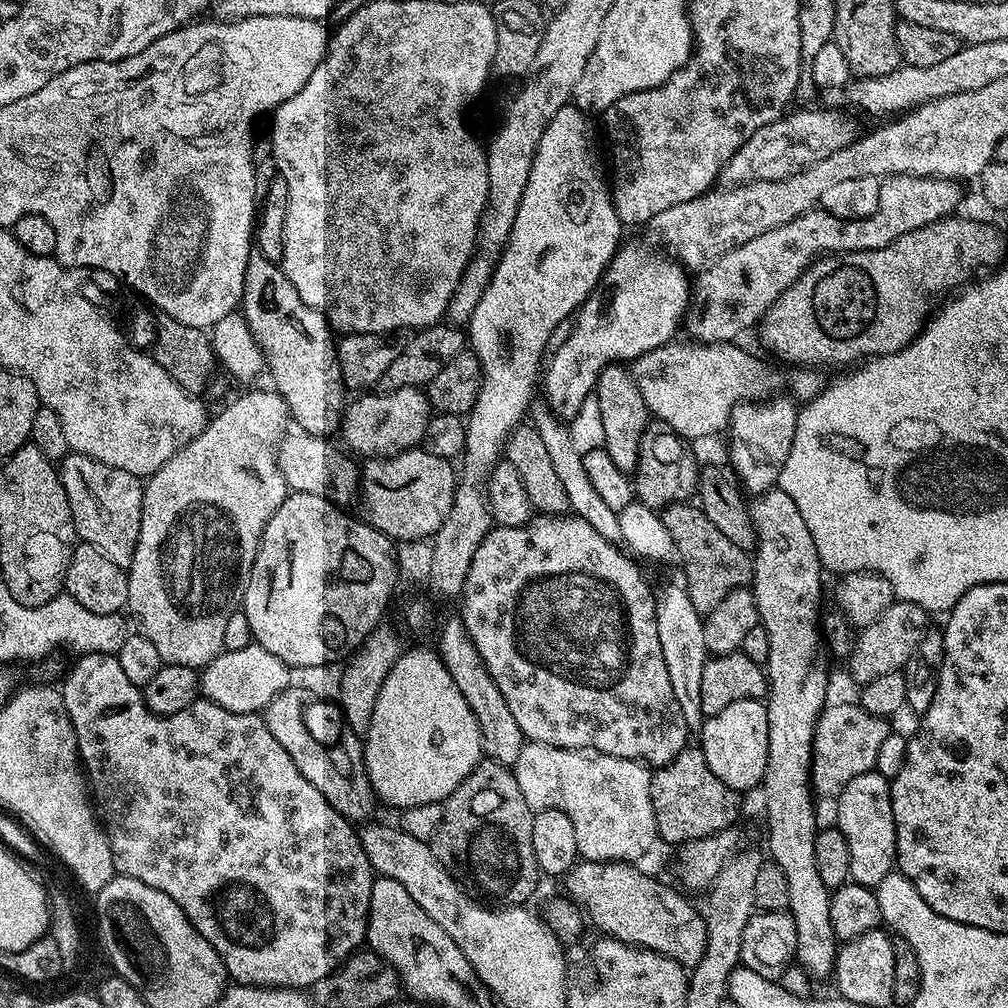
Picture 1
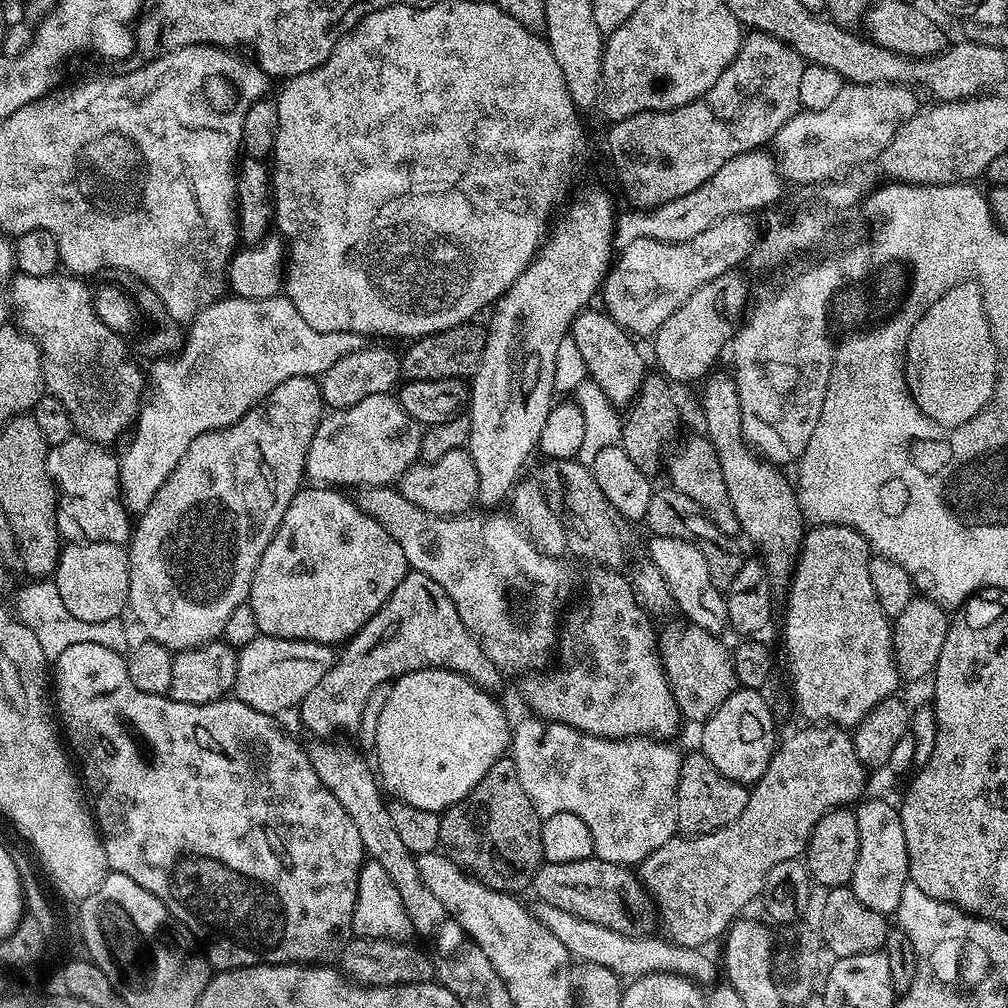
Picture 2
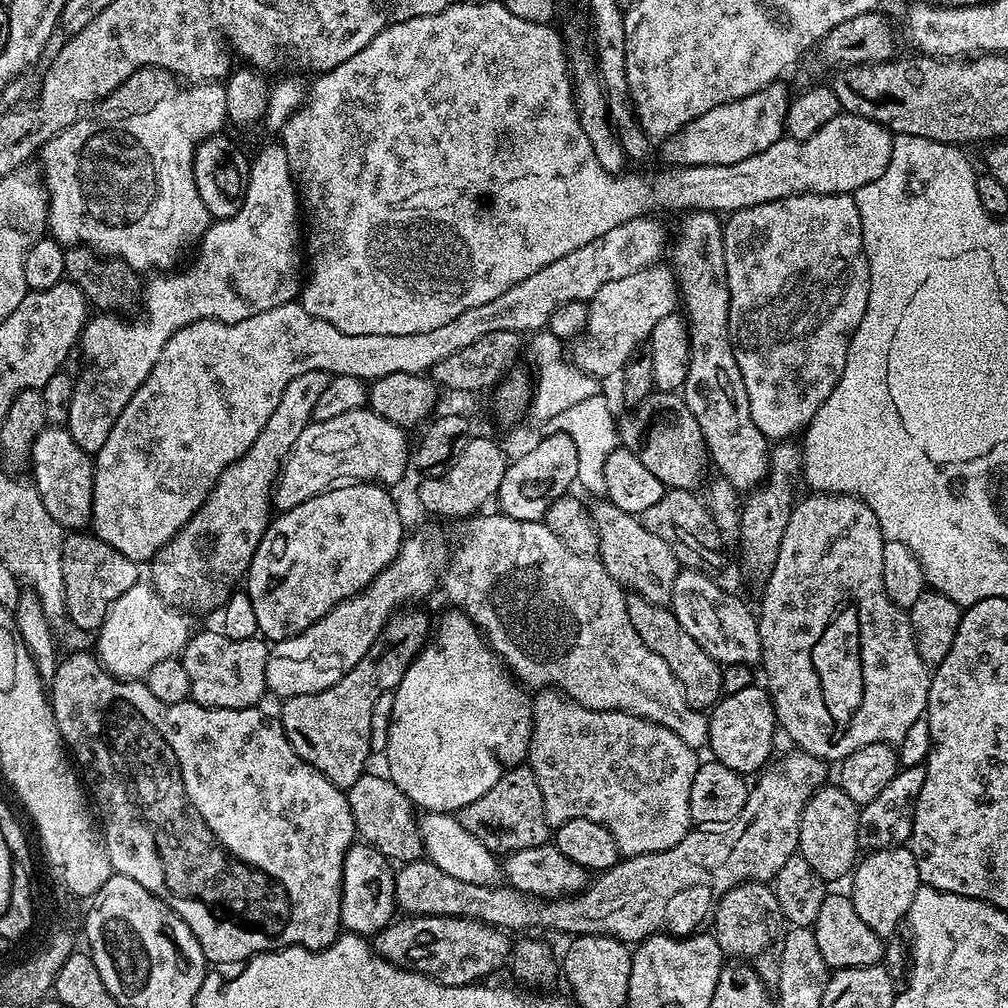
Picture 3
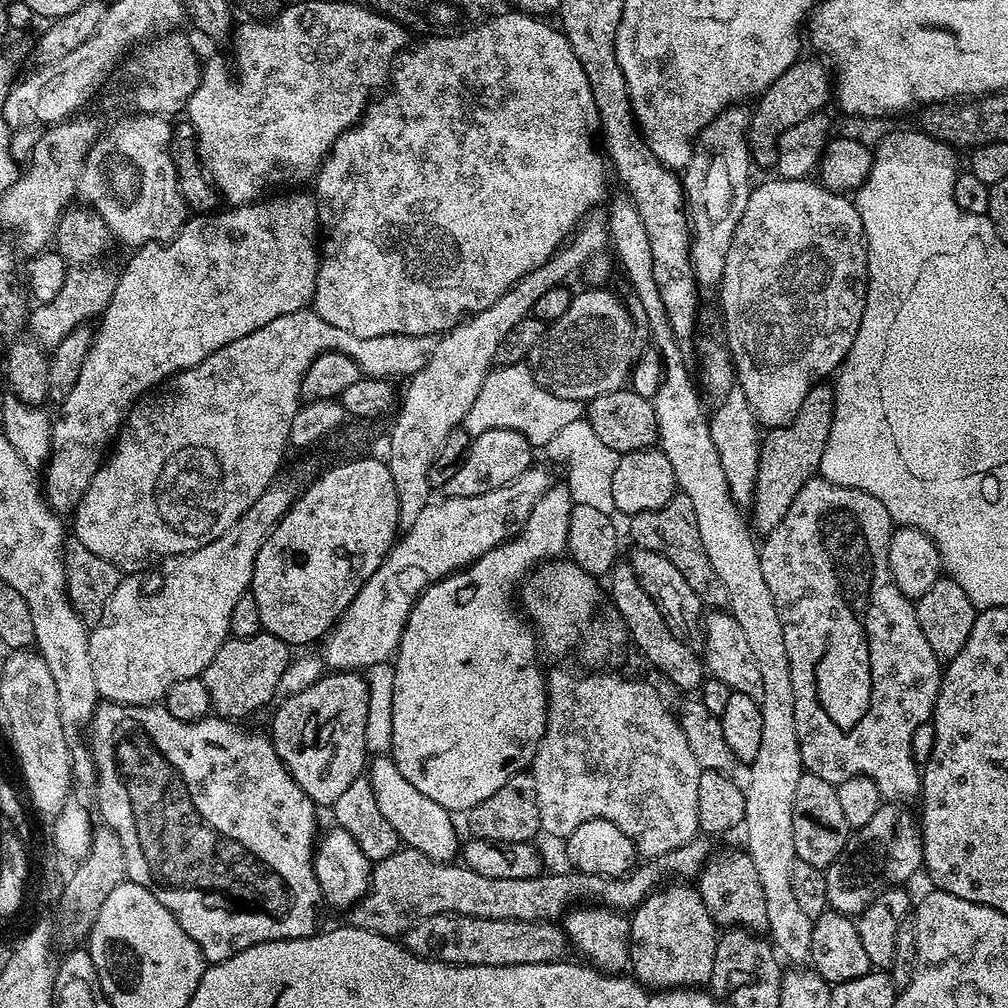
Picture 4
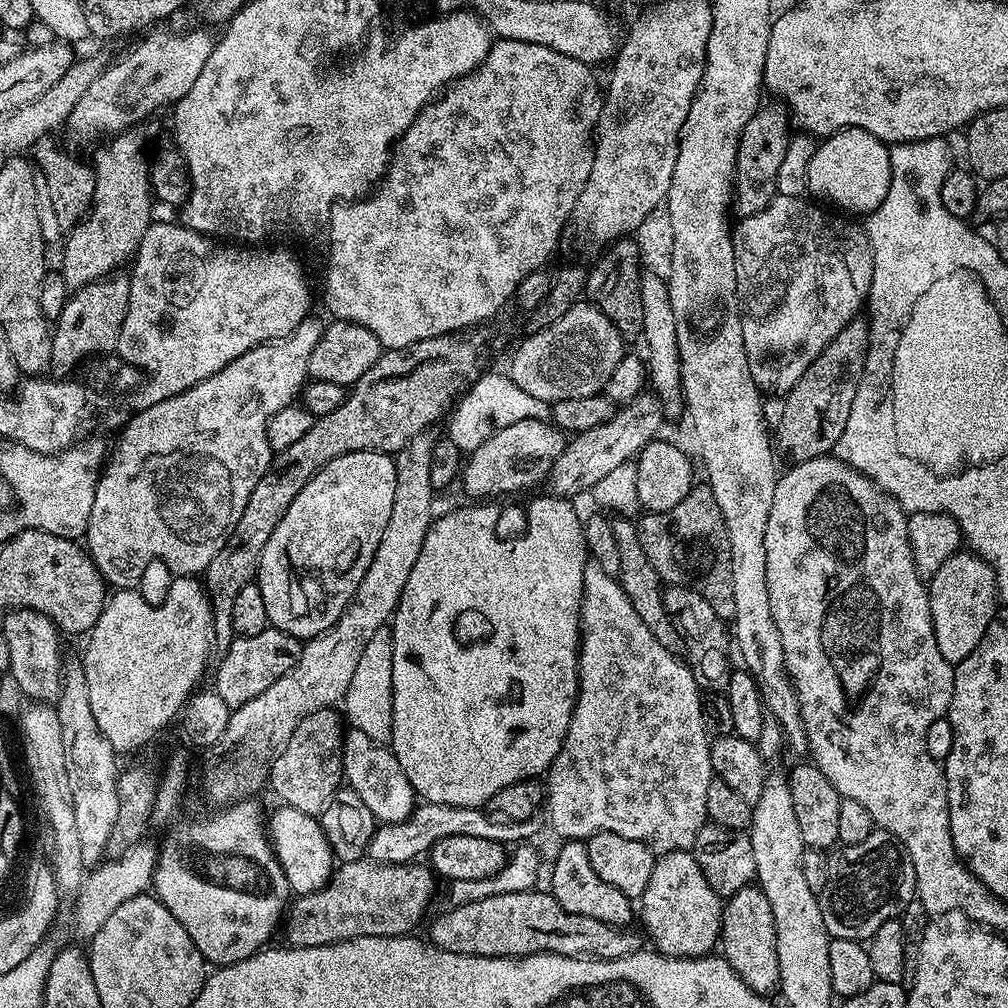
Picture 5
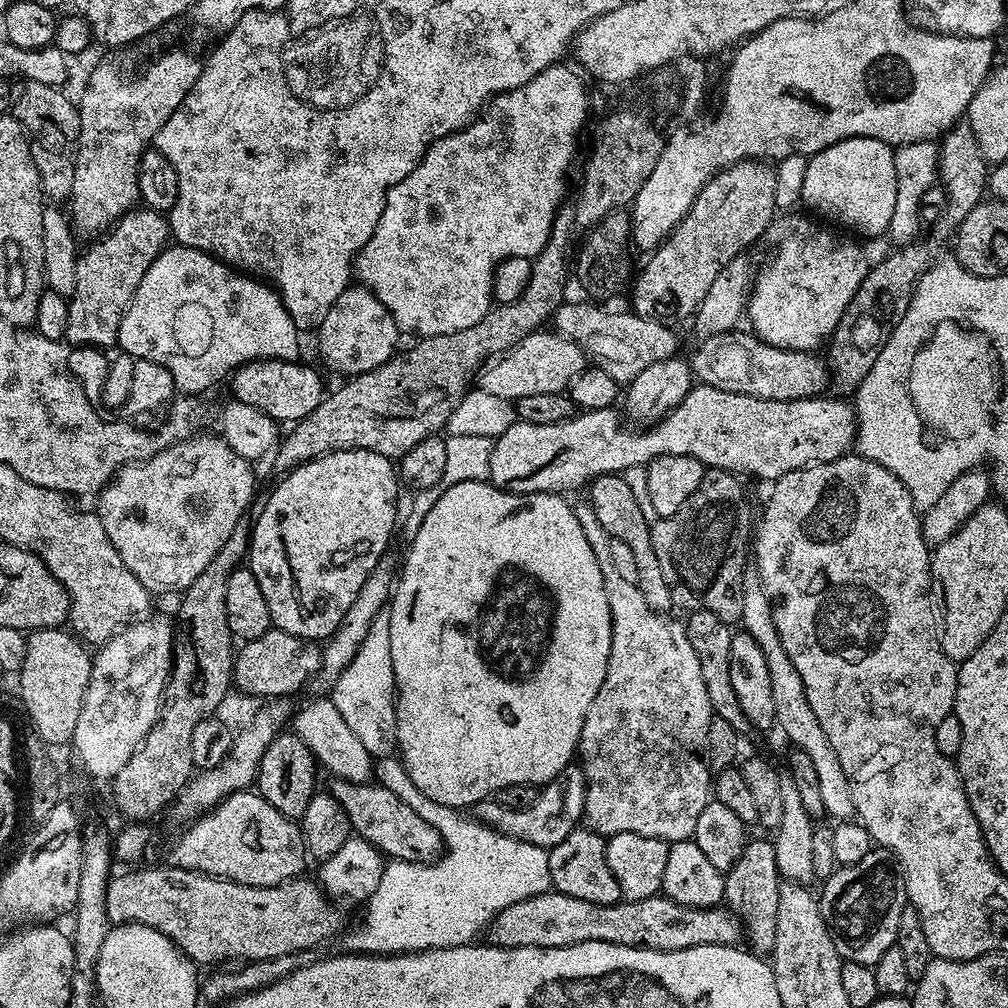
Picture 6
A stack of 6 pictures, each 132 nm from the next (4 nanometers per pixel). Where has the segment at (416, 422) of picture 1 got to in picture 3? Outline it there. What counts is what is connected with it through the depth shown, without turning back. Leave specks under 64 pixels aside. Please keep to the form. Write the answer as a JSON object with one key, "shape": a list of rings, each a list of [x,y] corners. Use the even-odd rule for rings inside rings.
{"shape":[[[367,406],[350,410],[350,414],[338,414],[338,418],[309,422],[280,465],[280,475],[272,494],[275,511],[294,510],[294,506],[341,482],[375,482],[381,486],[393,486],[410,468],[410,440],[408,444],[404,436],[407,436],[405,429],[394,422],[386,422],[386,418],[374,414]]]}

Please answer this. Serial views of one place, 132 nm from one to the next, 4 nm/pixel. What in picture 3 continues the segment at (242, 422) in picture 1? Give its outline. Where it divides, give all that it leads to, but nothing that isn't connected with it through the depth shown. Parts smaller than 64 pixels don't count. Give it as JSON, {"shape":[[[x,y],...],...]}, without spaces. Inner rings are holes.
{"shape":[[[310,370],[306,374],[298,374],[298,378],[294,378],[290,386],[286,386],[274,414],[270,414],[270,422],[266,422],[262,434],[254,438],[254,446],[250,446],[250,450],[246,450],[242,458],[238,458],[230,466],[226,466],[226,470],[222,470],[206,502],[192,515],[190,522],[186,522],[179,534],[152,557],[150,583],[158,595],[165,598],[192,596],[196,604],[216,604],[215,606],[223,606],[227,602],[239,585],[236,583],[239,580],[241,583],[245,579],[250,562],[258,550],[258,542],[262,542],[264,531],[268,529],[270,517],[274,512],[272,494],[276,478],[280,475],[280,465],[290,454],[294,442],[298,442],[298,434],[302,434],[302,430],[306,430],[306,426],[312,420],[314,406],[318,403],[322,390],[326,390],[329,379],[327,372]]]}

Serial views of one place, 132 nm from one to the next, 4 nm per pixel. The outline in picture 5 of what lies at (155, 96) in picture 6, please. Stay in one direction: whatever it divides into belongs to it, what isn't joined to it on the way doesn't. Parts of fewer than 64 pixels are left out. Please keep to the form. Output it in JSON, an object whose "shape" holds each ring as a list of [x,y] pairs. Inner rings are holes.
{"shape":[[[137,126],[127,132],[117,132],[108,140],[90,159],[91,170],[96,175],[94,178],[94,194],[92,207],[87,216],[67,233],[68,241],[64,244],[64,265],[59,265],[58,270],[66,278],[69,290],[85,288],[96,280],[103,280],[129,263],[135,257],[142,234],[146,234],[148,227],[154,223],[152,216],[152,181],[148,179],[149,161],[144,160],[144,143],[148,140],[147,127]]]}

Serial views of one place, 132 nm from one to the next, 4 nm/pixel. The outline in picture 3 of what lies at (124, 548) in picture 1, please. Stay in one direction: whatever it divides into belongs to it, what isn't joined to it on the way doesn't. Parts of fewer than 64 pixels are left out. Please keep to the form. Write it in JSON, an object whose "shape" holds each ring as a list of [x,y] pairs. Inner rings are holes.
{"shape":[[[45,426],[32,443],[30,480],[41,495],[43,506],[58,526],[65,530],[84,530],[92,519],[92,491],[94,490],[94,460],[74,442],[67,427]]]}

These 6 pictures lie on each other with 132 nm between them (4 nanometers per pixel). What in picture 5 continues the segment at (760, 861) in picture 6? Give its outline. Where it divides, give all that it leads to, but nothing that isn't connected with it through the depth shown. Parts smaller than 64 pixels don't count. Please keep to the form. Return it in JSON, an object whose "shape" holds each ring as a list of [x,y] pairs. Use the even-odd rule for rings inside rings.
{"shape":[[[749,886],[727,897],[720,914],[719,947],[727,960],[750,990],[761,994],[772,994],[780,987],[778,970],[778,946],[774,930],[774,910],[766,902],[766,894],[759,886]]]}

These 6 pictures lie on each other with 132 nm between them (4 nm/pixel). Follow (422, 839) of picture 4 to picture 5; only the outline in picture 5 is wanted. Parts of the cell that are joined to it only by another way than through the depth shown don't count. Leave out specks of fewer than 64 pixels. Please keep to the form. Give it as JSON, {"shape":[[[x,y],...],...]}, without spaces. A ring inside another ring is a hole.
{"shape":[[[349,729],[343,746],[344,780],[369,807],[379,823],[400,824],[415,809],[416,795],[406,772],[389,747],[376,744],[364,732]]]}

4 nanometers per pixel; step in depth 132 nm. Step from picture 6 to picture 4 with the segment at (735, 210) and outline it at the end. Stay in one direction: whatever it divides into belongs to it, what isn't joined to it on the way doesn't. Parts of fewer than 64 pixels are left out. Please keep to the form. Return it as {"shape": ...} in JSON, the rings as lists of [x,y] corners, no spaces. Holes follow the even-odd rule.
{"shape":[[[801,58],[791,64],[776,81],[764,92],[760,93],[755,101],[756,109],[751,109],[748,117],[748,131],[746,139],[750,145],[750,156],[757,165],[771,169],[776,163],[776,143],[790,126],[802,122],[810,114],[827,109],[827,104],[834,92],[834,84],[830,79],[830,72],[823,63],[816,60]]]}

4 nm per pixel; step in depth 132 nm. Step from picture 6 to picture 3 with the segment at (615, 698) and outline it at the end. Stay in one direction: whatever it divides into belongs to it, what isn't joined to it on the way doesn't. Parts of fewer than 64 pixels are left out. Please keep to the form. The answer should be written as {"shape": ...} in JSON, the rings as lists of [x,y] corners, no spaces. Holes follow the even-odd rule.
{"shape":[[[540,690],[532,696],[532,737],[528,747],[527,767],[531,768],[534,778],[538,778],[538,790],[542,790],[542,802],[546,810],[549,825],[559,826],[570,822],[570,818],[590,818],[590,822],[598,822],[610,830],[614,842],[618,846],[621,857],[641,856],[670,850],[670,846],[678,846],[682,838],[693,827],[690,814],[690,786],[694,782],[694,774],[700,769],[701,761],[696,760],[697,753],[678,734],[666,730],[649,720],[631,716],[625,712],[599,712],[584,708],[555,690]]]}

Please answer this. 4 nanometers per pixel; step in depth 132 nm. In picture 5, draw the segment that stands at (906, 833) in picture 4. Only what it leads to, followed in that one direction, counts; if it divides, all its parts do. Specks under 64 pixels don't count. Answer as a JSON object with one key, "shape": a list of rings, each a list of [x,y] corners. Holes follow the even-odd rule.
{"shape":[[[879,830],[871,832],[863,842],[841,847],[835,855],[831,857],[826,886],[818,895],[822,922],[826,922],[826,930],[831,939],[850,938],[866,942],[878,930],[878,926],[882,926],[882,922],[897,919],[915,897],[914,866],[903,846],[890,833]]]}

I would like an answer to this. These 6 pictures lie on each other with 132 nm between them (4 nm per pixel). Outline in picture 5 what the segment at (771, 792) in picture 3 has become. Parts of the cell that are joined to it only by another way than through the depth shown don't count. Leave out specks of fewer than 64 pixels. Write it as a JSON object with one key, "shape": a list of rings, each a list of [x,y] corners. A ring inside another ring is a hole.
{"shape":[[[361,858],[343,862],[333,871],[327,884],[305,896],[296,896],[291,901],[282,924],[282,936],[294,948],[326,946],[350,938],[363,936],[407,936],[424,916],[432,895],[436,892],[437,877],[431,867],[423,868],[420,862],[410,864],[377,864],[375,860]]]}

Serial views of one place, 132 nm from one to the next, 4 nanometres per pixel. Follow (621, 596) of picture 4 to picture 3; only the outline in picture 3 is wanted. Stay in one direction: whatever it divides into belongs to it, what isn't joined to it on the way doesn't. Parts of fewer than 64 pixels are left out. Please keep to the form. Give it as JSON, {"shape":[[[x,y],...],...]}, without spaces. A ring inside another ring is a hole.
{"shape":[[[635,594],[626,595],[626,606],[630,614],[630,626],[638,630],[638,638],[670,666],[674,678],[682,686],[686,694],[686,702],[690,702],[692,708],[708,710],[715,705],[716,701],[721,699],[722,678],[720,677],[721,665],[713,661],[692,638],[679,625],[678,618],[675,617],[671,607],[651,604],[646,602],[646,598]]]}

